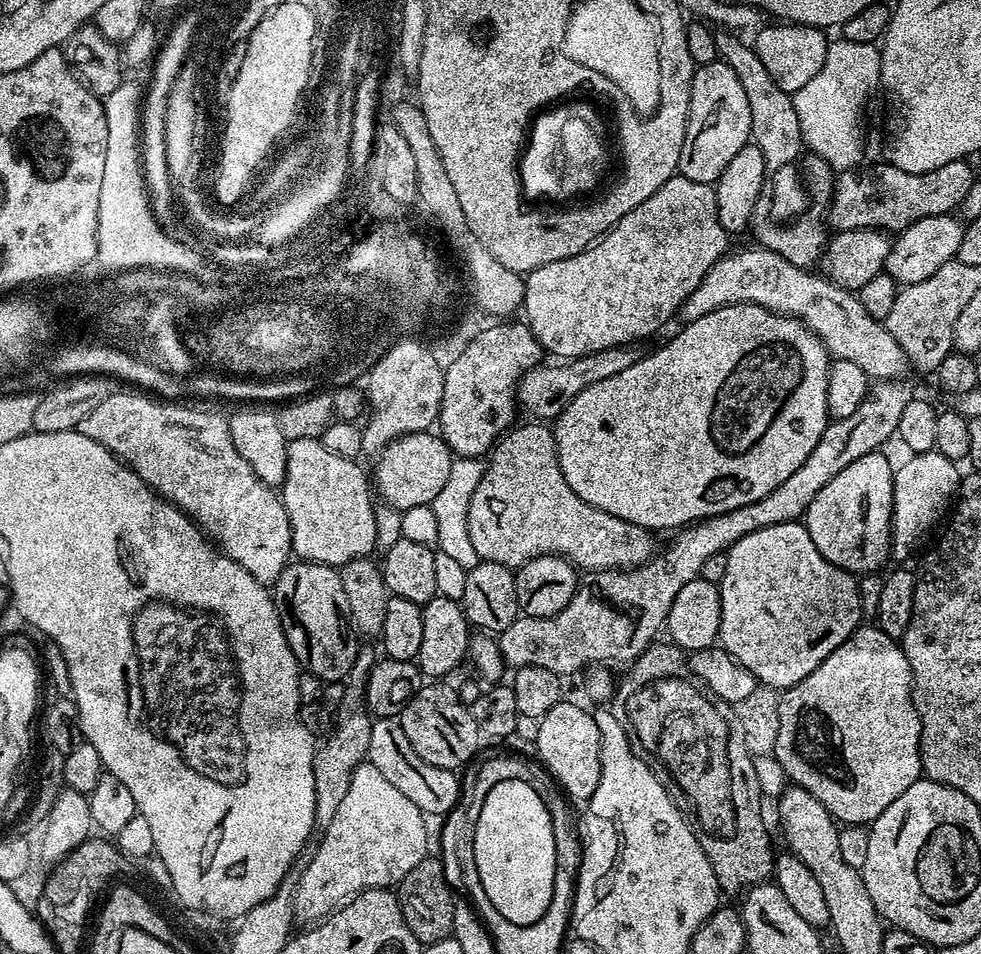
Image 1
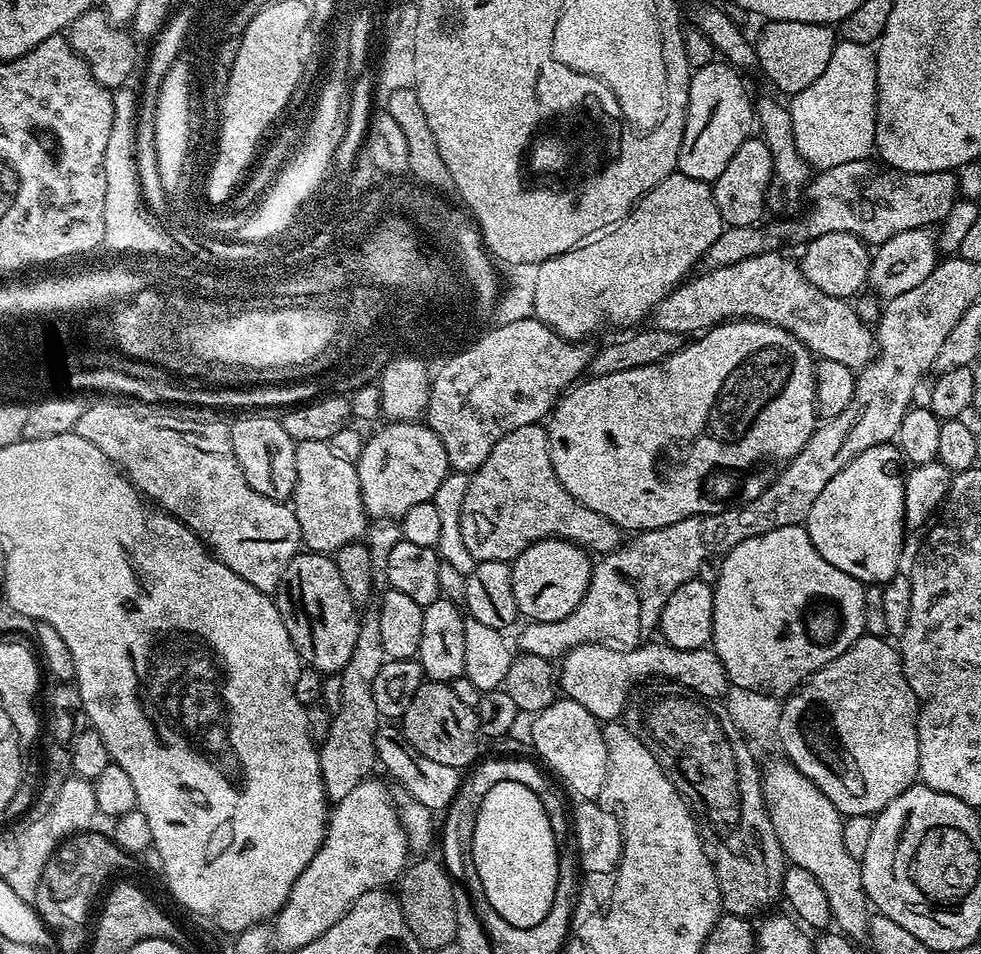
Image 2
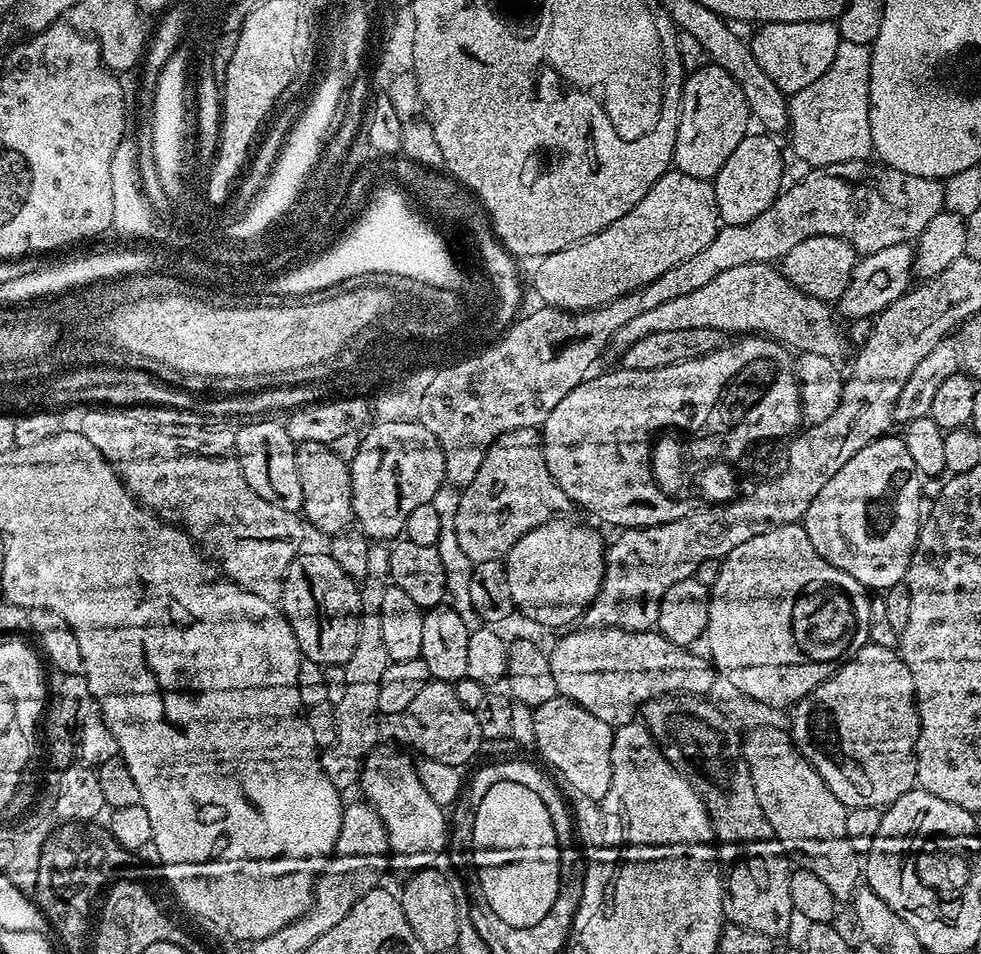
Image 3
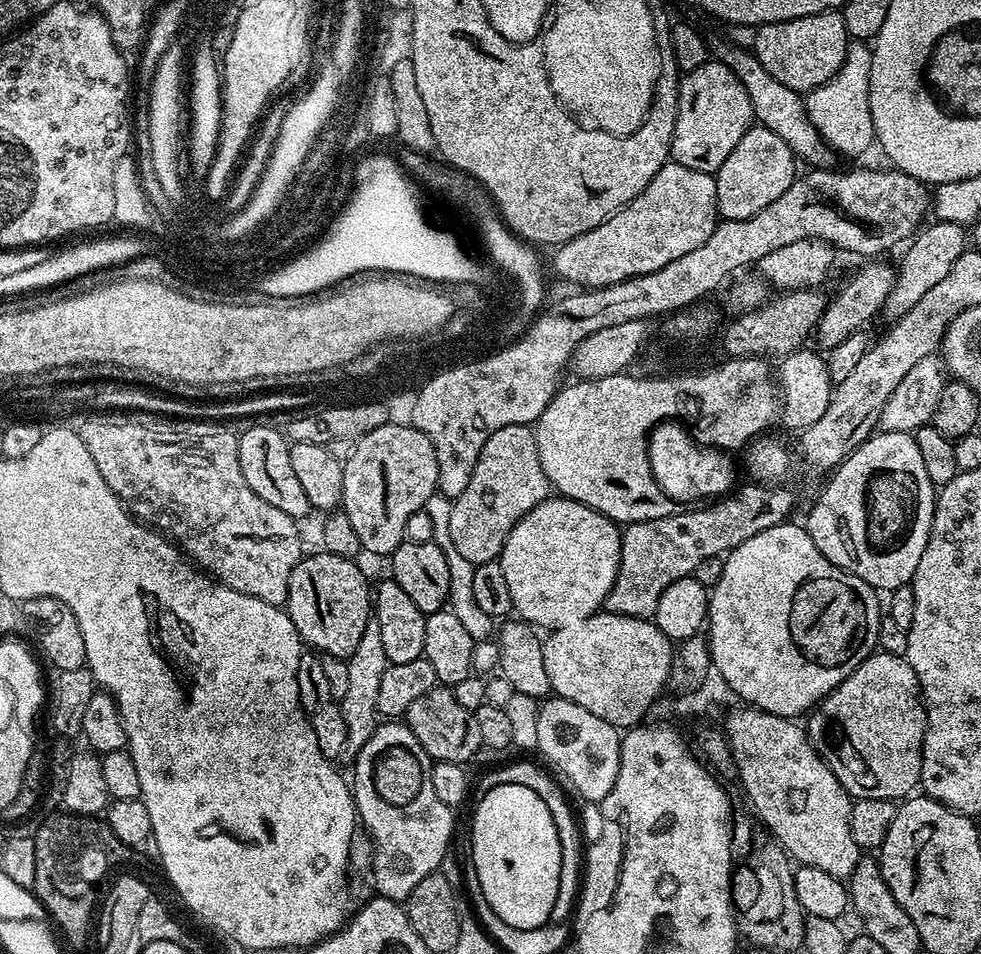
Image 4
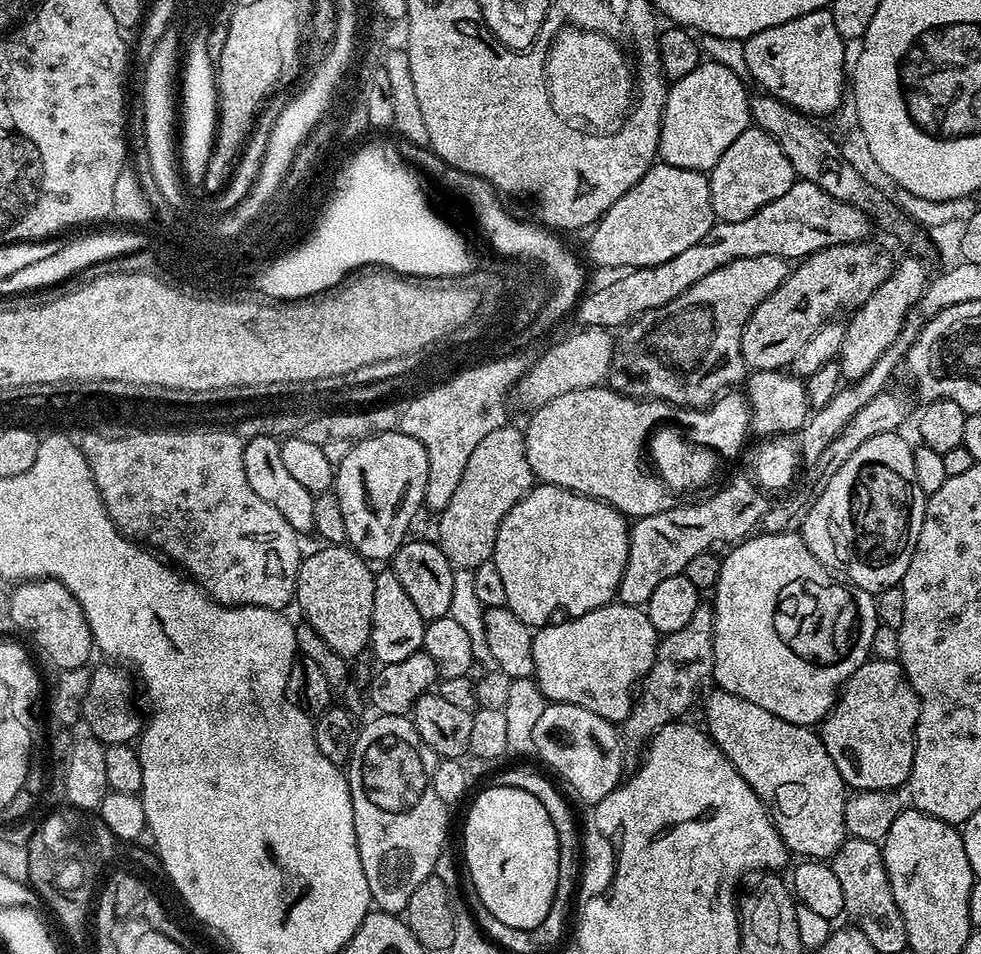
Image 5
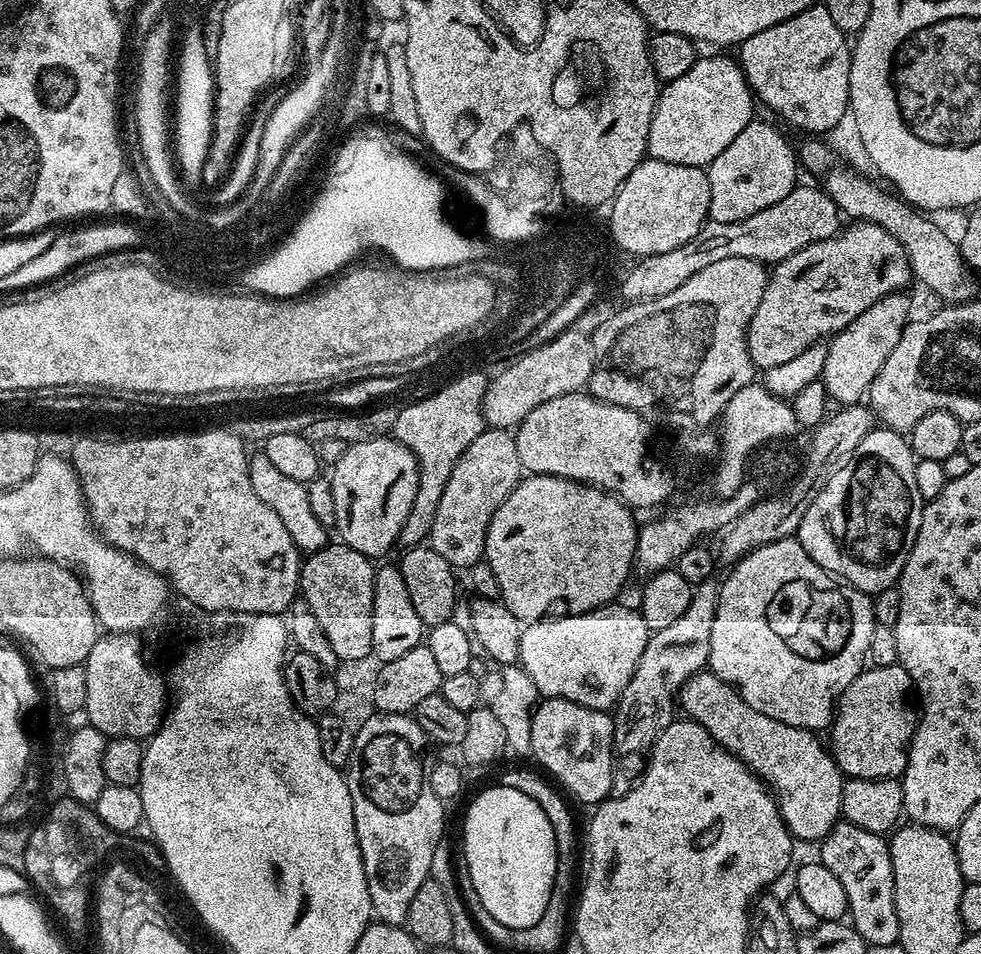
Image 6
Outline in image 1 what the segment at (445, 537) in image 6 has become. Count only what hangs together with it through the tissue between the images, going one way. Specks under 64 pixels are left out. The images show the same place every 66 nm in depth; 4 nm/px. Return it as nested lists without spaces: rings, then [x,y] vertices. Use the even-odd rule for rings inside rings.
[[[544,422],[528,423],[532,424],[524,424],[521,428],[519,426],[513,427],[496,441],[484,465],[481,482],[478,483],[473,497],[470,498],[468,514],[470,541],[473,542],[479,559],[490,563],[501,563],[502,566],[515,570],[523,566],[527,560],[533,560],[539,556],[562,556],[577,569],[594,572],[637,568],[639,564],[644,564],[647,560],[652,559],[658,548],[658,544],[652,541],[653,533],[642,526],[634,526],[634,522],[626,522],[622,518],[614,518],[614,514],[606,514],[606,510],[598,510],[594,506],[582,502],[582,498],[578,498],[578,494],[574,494],[574,490],[570,490],[570,482],[566,482],[566,478],[562,474],[562,466],[558,462],[558,454],[556,453],[556,437],[553,429]]]

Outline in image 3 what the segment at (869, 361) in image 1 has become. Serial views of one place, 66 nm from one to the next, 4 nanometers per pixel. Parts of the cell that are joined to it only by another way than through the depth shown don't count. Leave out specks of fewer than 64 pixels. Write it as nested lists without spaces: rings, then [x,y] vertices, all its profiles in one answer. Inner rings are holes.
[[[775,263],[734,266],[734,270],[718,274],[718,278],[691,294],[682,294],[682,298],[673,298],[663,306],[646,310],[646,314],[630,318],[630,322],[613,336],[611,347],[616,350],[629,348],[638,338],[654,334],[654,330],[712,327],[725,334],[763,334],[797,353],[822,354],[822,358],[839,361],[844,352],[844,332],[836,325],[837,317],[834,312],[832,317],[828,308],[831,307],[825,301],[795,288]]]

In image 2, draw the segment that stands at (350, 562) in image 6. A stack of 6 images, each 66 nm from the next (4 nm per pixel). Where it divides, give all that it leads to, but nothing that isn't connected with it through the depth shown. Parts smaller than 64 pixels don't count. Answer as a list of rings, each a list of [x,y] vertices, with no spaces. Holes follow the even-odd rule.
[[[297,552],[296,557],[286,566],[286,570],[282,570],[282,578],[274,593],[274,599],[278,614],[282,614],[286,634],[290,634],[290,642],[294,642],[301,661],[321,674],[340,673],[346,662],[350,662],[350,654],[354,654],[354,642],[358,642],[361,617],[358,615],[358,606],[350,598],[342,582],[342,574],[338,574],[335,559],[319,552]]]

